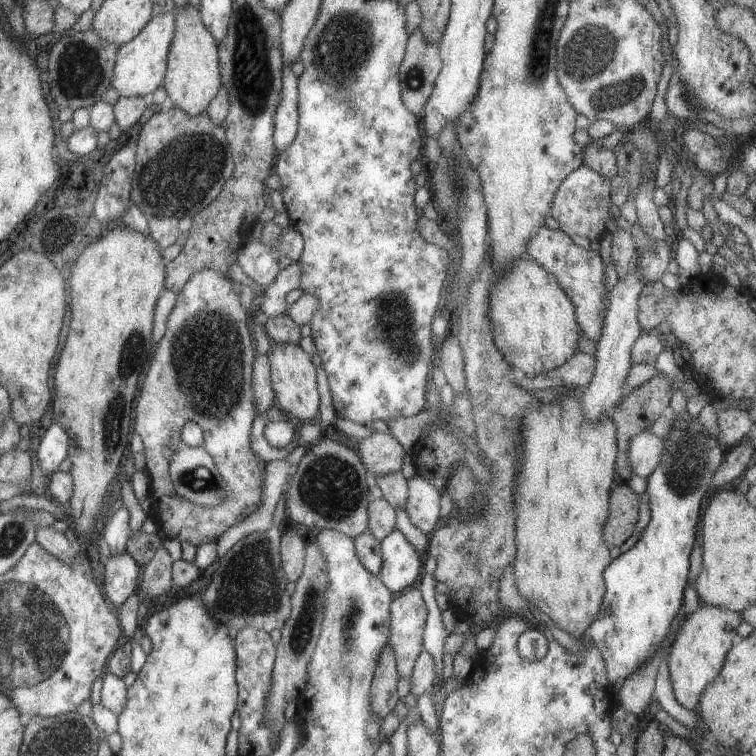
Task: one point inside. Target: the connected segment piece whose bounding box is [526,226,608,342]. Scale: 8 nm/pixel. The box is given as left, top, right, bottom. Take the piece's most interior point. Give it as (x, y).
(581, 273)

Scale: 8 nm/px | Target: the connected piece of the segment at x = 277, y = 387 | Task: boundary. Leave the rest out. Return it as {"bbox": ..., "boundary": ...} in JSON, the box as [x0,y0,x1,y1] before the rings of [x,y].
{"bbox":[268,342,320,421],"boundary":[[[271,342],[268,352],[272,387],[277,407],[289,419],[310,421],[319,414],[320,396],[317,384],[317,365],[311,355],[306,354],[299,344],[276,344]]]}

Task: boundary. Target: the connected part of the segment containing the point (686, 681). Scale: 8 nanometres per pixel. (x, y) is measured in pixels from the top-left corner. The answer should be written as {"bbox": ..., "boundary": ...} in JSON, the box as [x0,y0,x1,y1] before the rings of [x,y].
{"bbox":[668,605,744,711],"boundary":[[[702,605],[696,608],[690,616],[686,616],[668,656],[670,680],[678,704],[688,710],[695,711],[699,708],[700,696],[704,688],[718,678],[730,648],[739,639],[737,628],[742,622],[744,621],[741,613],[716,608],[716,606]]]}

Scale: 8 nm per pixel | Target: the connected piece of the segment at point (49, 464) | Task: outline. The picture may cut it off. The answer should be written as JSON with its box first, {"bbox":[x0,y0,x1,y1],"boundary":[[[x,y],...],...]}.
{"bbox":[37,421,70,476],"boundary":[[[54,421],[41,438],[37,454],[39,465],[45,476],[58,471],[58,467],[69,456],[70,437],[64,427]]]}

